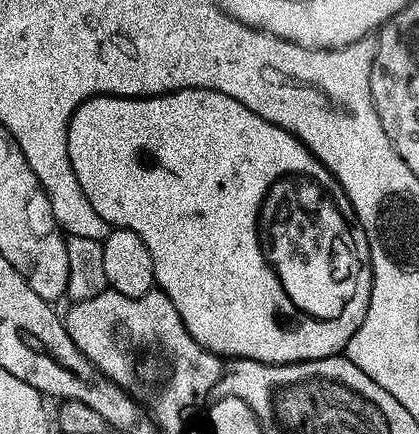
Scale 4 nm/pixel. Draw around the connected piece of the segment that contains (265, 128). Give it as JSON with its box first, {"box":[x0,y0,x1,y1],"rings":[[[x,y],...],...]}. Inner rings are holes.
{"box":[67,88,373,364],"rings":[[[180,88],[178,92],[140,98],[92,96],[69,119],[67,154],[87,202],[95,206],[95,214],[113,228],[131,230],[131,234],[143,238],[143,246],[151,254],[156,287],[171,298],[179,318],[183,318],[183,326],[187,326],[199,347],[221,357],[253,359],[264,364],[298,364],[301,360],[322,360],[344,353],[355,330],[365,321],[373,285],[371,254],[365,231],[358,224],[341,183],[287,130],[267,122],[267,118],[259,118],[243,102],[206,88]]]}

